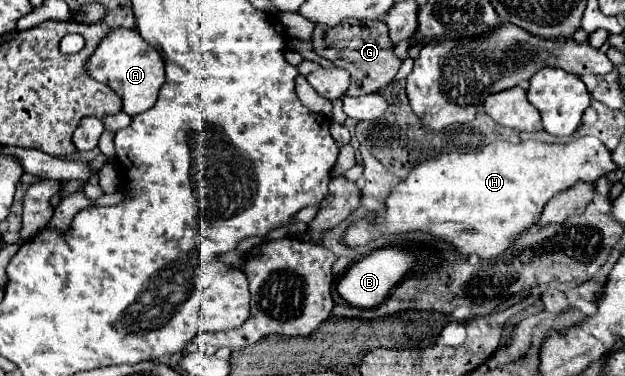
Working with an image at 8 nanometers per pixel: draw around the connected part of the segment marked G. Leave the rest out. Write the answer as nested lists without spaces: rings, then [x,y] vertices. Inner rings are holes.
[[[348,20],[340,26],[320,26],[314,24],[312,48],[318,56],[330,60],[334,66],[340,66],[350,72],[350,86],[346,96],[362,96],[380,92],[396,76],[402,60],[394,54],[394,44],[388,36],[388,26],[380,20]]]

